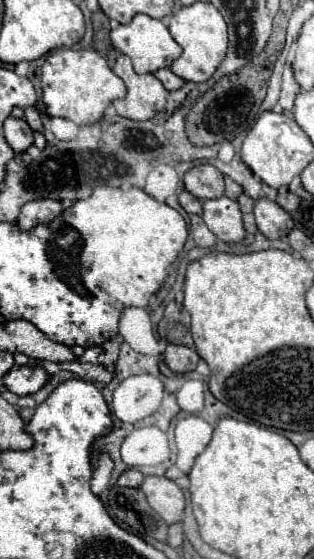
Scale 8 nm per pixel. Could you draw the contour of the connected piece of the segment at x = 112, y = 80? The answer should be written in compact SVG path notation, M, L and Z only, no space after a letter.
M59 48L49 54L43 64L43 102L49 116L61 116L73 120L77 126L87 126L99 122L103 118L105 108L127 94L127 86L123 80L113 74L107 60L95 50L73 50Z

